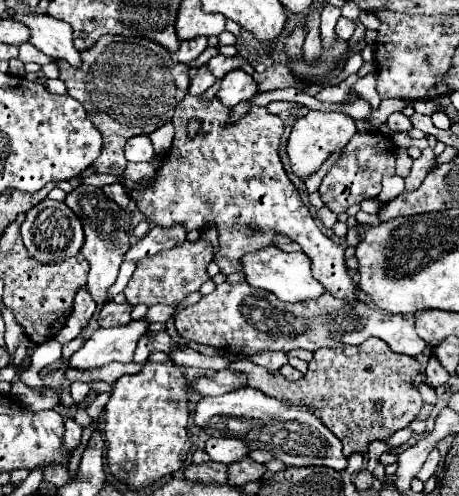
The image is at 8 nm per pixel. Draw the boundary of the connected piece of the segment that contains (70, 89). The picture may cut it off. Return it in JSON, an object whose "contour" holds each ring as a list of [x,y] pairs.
{"contour":[[[103,35],[95,43],[95,47],[81,53],[81,59],[83,59],[83,65],[79,69],[69,67],[69,63],[65,63],[65,61],[55,61],[61,69],[59,79],[67,85],[67,93],[87,109],[91,123],[103,135],[103,151],[95,163],[97,171],[109,173],[109,175],[121,175],[127,165],[125,155],[123,155],[123,147],[125,147],[127,139],[131,139],[135,135],[149,135],[155,129],[159,129],[161,125],[171,121],[175,107],[187,95],[189,81],[191,81],[189,67],[183,63],[173,63],[171,53],[153,41],[133,39],[133,37],[117,39],[117,35]]]}

